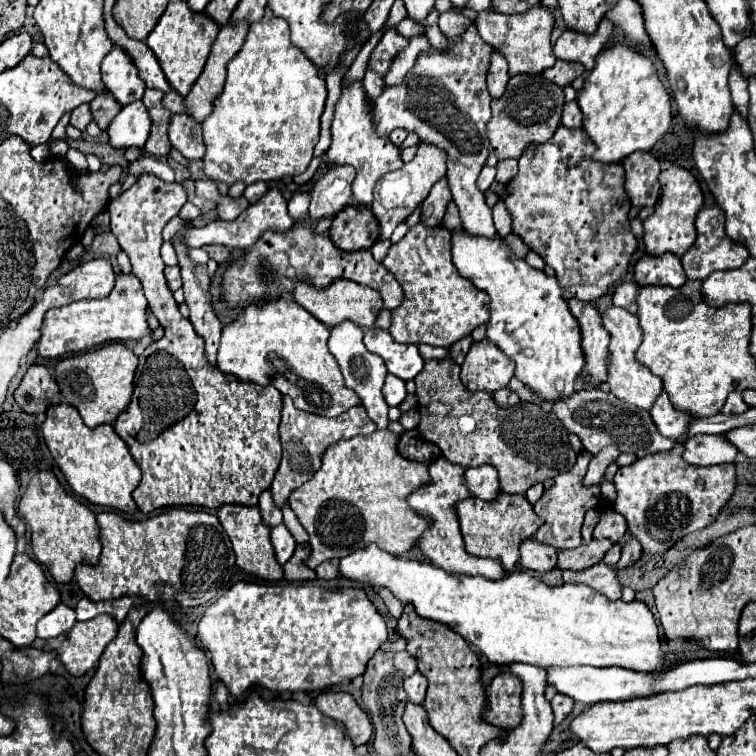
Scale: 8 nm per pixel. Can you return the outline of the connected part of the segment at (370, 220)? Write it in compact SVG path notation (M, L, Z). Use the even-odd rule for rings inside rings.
M348 205L332 219L328 229L332 243L344 251L370 249L378 239L378 223L366 205Z

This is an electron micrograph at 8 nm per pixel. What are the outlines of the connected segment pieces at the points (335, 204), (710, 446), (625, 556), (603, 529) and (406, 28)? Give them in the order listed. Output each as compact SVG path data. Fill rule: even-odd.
M342 165L342 167L332 167L320 181L314 183L310 191L310 211L308 215L312 219L322 219L322 217L334 217L338 211L342 211L352 195L350 183L354 179L356 171L352 165Z
M696 435L684 443L684 461L690 465L734 463L738 449L724 435Z
M628 535L628 539L626 539L624 545L622 545L622 557L620 557L620 561L618 561L618 569L628 567L628 565L632 565L634 561L638 561L638 559L640 559L640 553L642 553L640 543L636 541L636 537Z
M602 509L600 511L600 521L594 529L594 537L596 539L608 537L614 543L620 543L626 535L626 529L628 529L626 521L624 521L624 517L620 517L620 513L616 513L614 509Z
M412 19L400 21L400 23L396 25L396 31L400 31L404 37L416 37L416 35L424 35L424 33L426 33L424 25L420 25L420 23L412 21Z

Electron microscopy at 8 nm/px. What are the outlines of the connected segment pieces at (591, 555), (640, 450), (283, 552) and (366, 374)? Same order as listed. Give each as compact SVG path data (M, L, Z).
M592 539L590 543L582 543L576 549L566 549L558 553L558 567L560 569L588 569L596 563L600 563L600 559L604 557L604 553L614 547L612 541L596 541Z
M580 389L572 397L558 401L552 407L552 411L564 423L568 433L576 433L580 437L580 441L584 443L584 449L590 453L598 453L600 449L608 445L616 445L622 453L634 453L636 457L644 457L656 451L672 449L672 445L676 445L676 441L660 435L648 411L620 401L610 391Z
M280 523L278 527L272 529L272 545L274 545L274 551L276 551L278 563L284 565L296 549L296 539L292 537L292 533L286 529L284 523Z
M342 321L340 325L334 325L330 329L328 349L340 365L346 387L352 389L360 397L364 409L368 411L368 417L378 425L378 429L386 429L386 425L388 425L388 403L382 397L382 385L384 385L388 371L386 371L384 361L380 357L376 357L376 353L370 353L364 347L362 337L364 337L364 331L358 329L358 325L354 321Z

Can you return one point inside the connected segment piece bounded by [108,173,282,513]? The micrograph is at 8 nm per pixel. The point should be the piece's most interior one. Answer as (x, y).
(200, 437)

